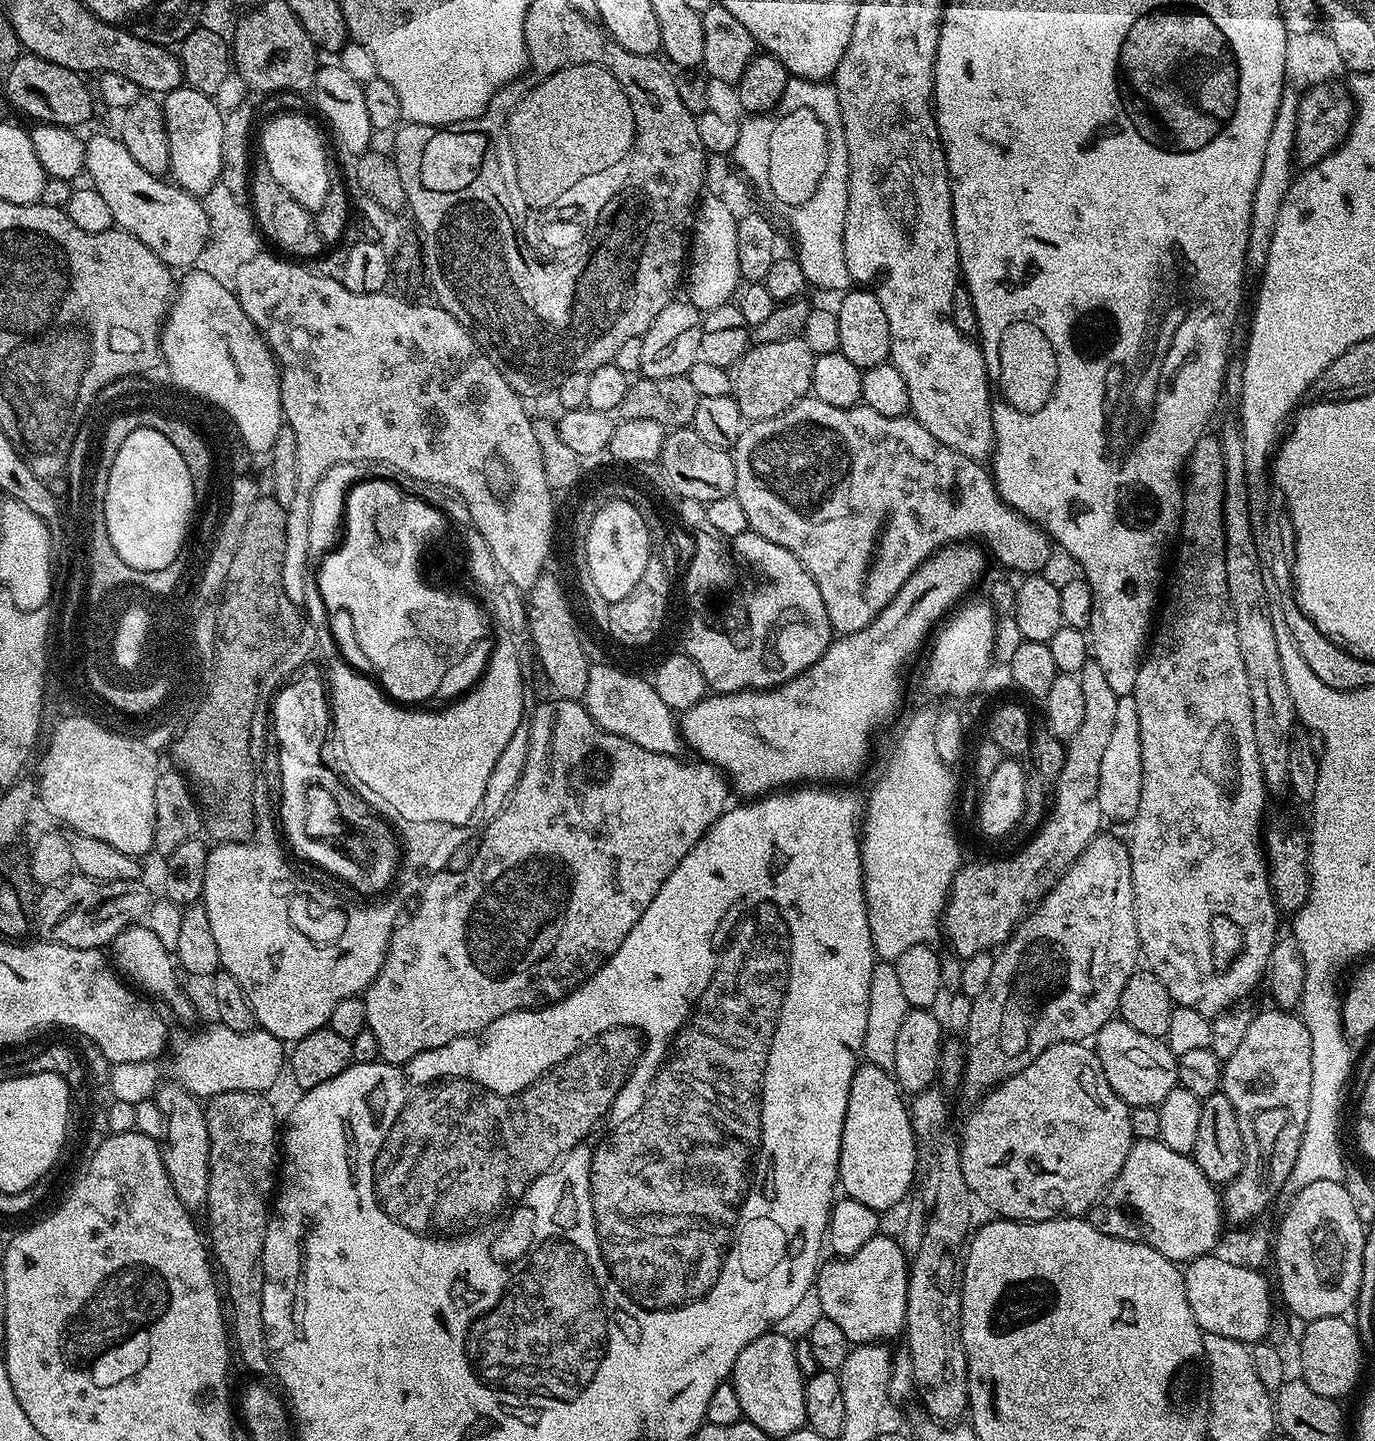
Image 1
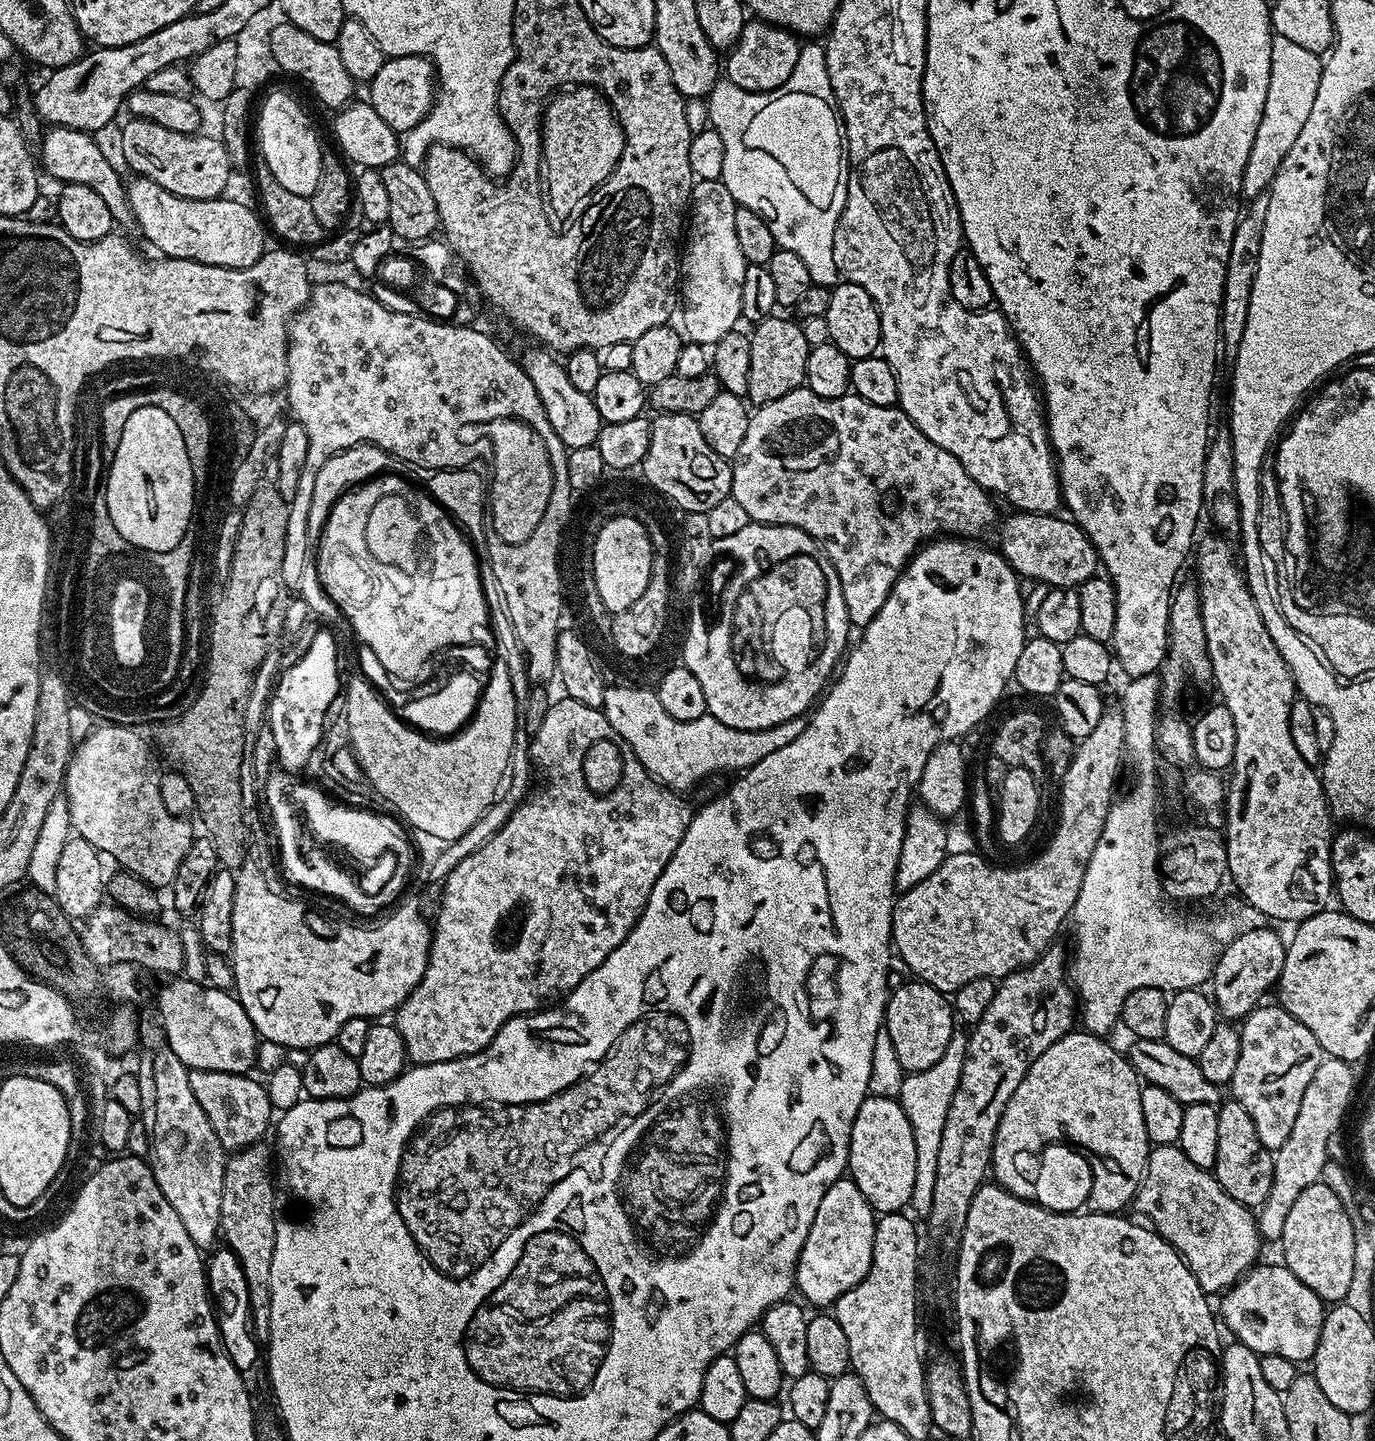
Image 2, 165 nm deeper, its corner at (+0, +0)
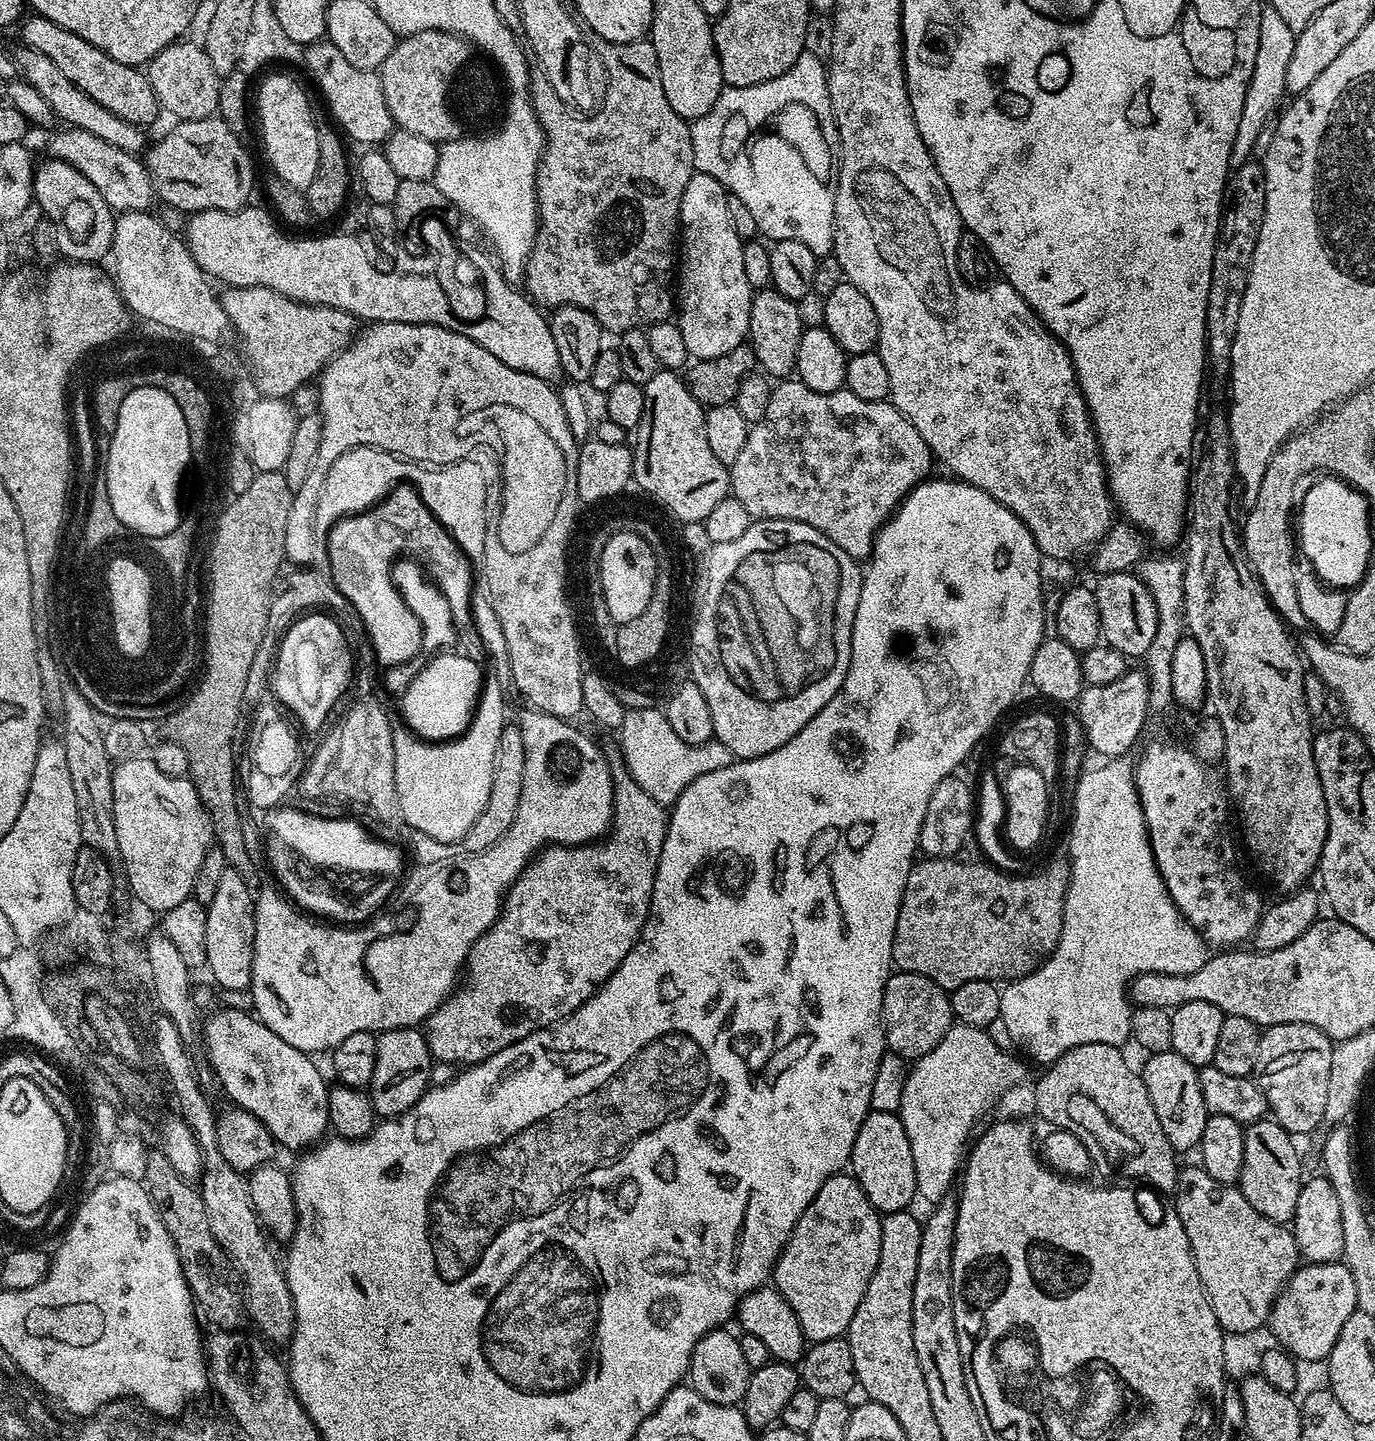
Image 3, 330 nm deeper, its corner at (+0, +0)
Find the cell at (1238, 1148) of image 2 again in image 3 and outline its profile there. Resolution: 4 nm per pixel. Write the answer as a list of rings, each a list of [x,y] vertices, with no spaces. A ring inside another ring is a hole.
[[[1271,1118],[1255,1120],[1244,1130],[1242,1142],[1242,1174],[1238,1187],[1246,1202],[1266,1218],[1287,1225],[1296,1213],[1300,1187],[1306,1173],[1300,1165],[1300,1152],[1296,1149],[1293,1133],[1287,1132],[1278,1121]]]

